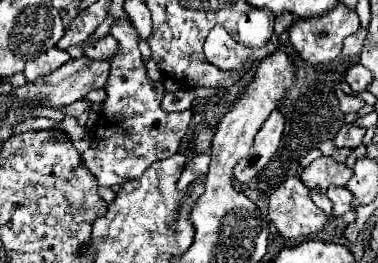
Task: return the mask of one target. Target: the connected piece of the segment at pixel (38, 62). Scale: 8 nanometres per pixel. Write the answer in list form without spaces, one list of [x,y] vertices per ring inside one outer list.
[[[53,46],[53,48],[49,48],[47,52],[43,52],[39,58],[35,58],[33,62],[29,62],[25,66],[25,78],[27,78],[27,82],[33,82],[33,80],[53,72],[55,68],[63,66],[69,60],[71,60],[71,56],[69,56],[67,50],[61,50],[61,48]]]

